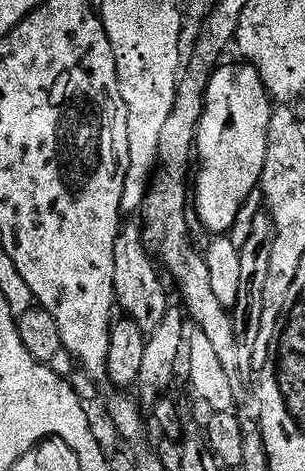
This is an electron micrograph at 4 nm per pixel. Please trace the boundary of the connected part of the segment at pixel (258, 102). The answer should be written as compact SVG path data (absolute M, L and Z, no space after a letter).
M241 63L242 65L226 65L221 64L219 68L215 70L209 79L208 89L204 95L204 113L201 115L200 124L196 129L196 138L194 142L194 150L200 156L200 170L196 173L196 181L194 177L194 187L196 183L196 213L200 216L200 221L209 229L212 235L224 235L229 232L227 230L239 219L240 215L245 212L245 205L257 192L260 184L260 176L263 175L263 167L266 163L267 155L267 128L270 127L271 113L273 109L273 102L270 100L268 89L263 83L263 79L260 77L259 71L251 63Z

